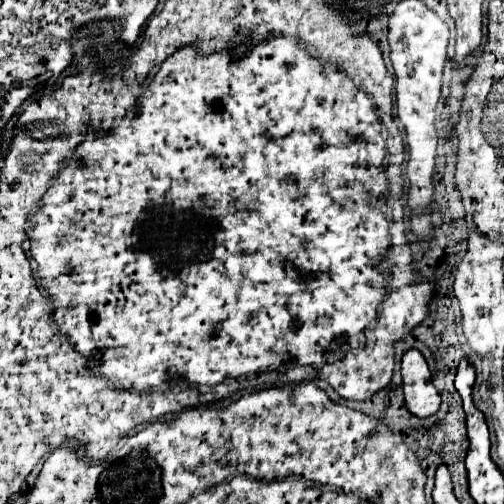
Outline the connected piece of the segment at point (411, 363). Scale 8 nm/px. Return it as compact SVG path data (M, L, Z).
M410 349L402 357L402 389L406 397L406 407L416 417L430 417L440 407L440 395L432 383L426 359Z

